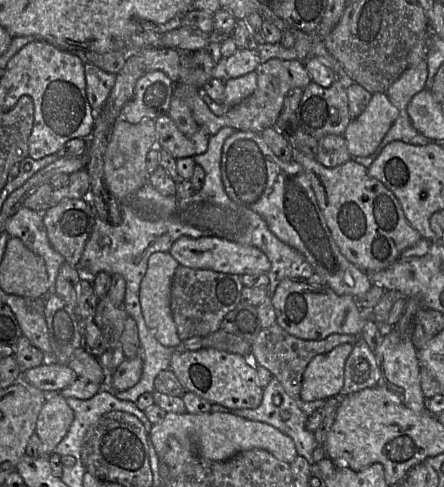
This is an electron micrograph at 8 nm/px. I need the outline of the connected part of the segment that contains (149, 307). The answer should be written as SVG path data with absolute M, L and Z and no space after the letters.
M155 252L148 260L146 274L140 284L139 299L142 314L150 333L162 345L175 348L181 343L171 310L171 287L177 267L180 264L170 252Z

